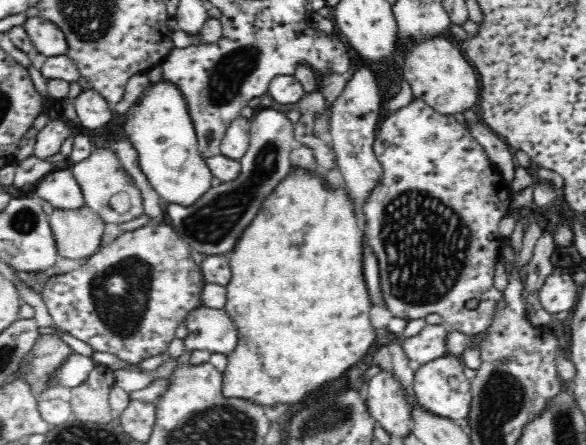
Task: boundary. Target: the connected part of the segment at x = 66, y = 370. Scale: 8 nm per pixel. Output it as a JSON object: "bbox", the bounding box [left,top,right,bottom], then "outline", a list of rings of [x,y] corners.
{"bbox":[48,353,96,389],"outline":[[[70,353],[64,363],[54,369],[48,381],[48,389],[52,387],[78,387],[87,381],[90,372],[96,365],[90,358],[77,353]]]}

